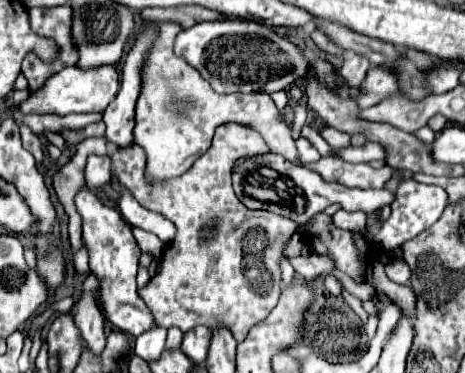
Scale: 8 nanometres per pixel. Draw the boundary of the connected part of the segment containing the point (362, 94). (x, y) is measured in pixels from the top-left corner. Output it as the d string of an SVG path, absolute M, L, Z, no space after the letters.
M370 68L364 82L358 86L358 96L354 102L358 108L370 108L396 92L398 84L394 84L394 76L390 76L390 72L382 72L382 68Z

